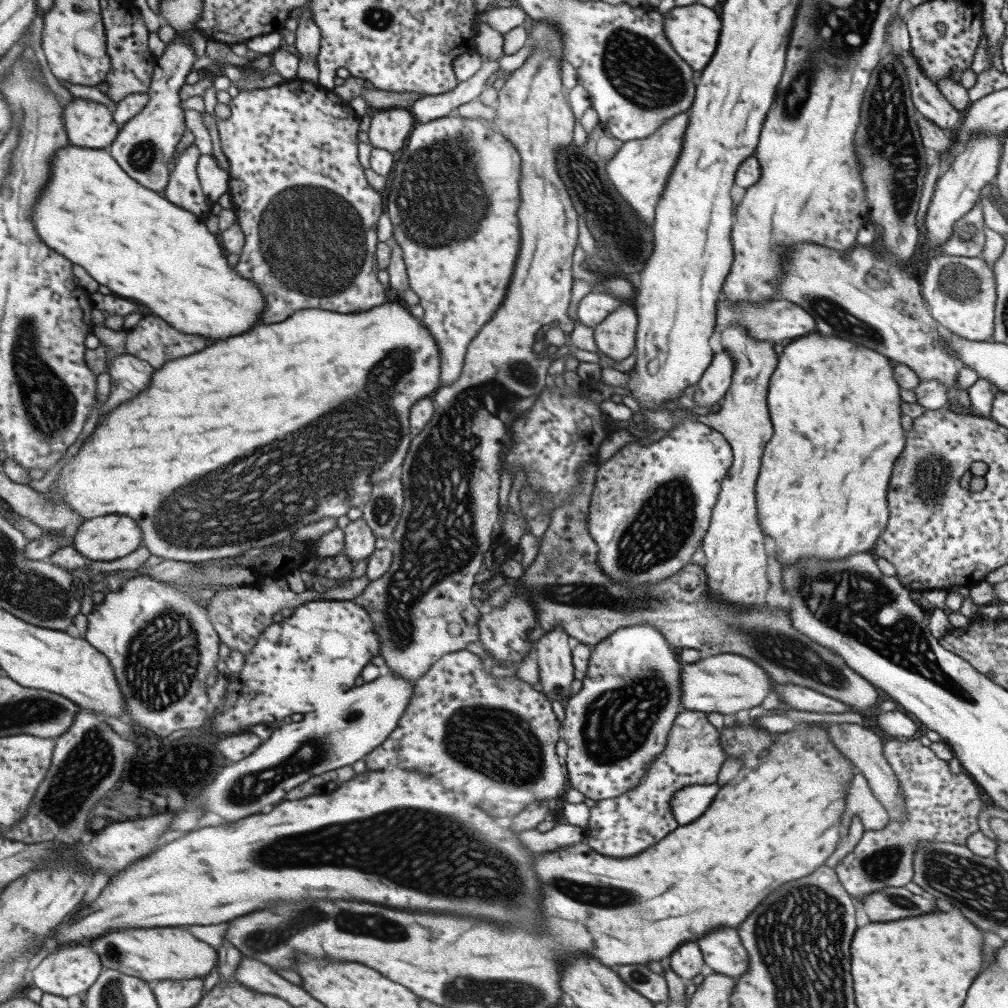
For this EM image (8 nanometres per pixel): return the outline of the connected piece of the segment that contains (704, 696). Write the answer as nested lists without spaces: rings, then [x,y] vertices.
[[[721,653],[716,655],[708,656],[707,658],[699,659],[697,662],[692,662],[691,664],[686,664],[684,667],[680,665],[680,684],[679,684],[679,698],[680,698],[680,708],[699,711],[699,712],[719,712],[719,714],[724,715],[727,718],[731,718],[735,712],[739,710],[749,710],[753,706],[759,706],[763,702],[764,698],[769,696],[771,692],[771,678],[767,674],[763,674],[764,670],[755,664],[755,662],[750,661],[748,658],[738,654],[731,653]]]

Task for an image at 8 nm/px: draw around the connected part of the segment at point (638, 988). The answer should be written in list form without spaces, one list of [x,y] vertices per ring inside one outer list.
[[[615,966],[613,968],[619,978],[629,988],[635,990],[643,998],[650,1000],[652,1003],[668,1002],[668,988],[663,975],[652,972],[647,966]]]

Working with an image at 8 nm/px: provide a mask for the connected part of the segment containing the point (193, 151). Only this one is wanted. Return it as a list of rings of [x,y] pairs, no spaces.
[[[193,144],[180,155],[175,155],[175,166],[169,172],[162,191],[163,198],[171,205],[190,211],[195,217],[204,218],[210,213],[213,202],[202,193],[196,175],[196,162],[200,155],[197,146]]]

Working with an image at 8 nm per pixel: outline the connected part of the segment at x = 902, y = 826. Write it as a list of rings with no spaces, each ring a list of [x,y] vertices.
[[[892,737],[882,745],[882,755],[900,786],[904,819],[901,822],[888,819],[877,832],[864,830],[853,850],[833,868],[845,892],[860,902],[866,894],[883,887],[903,887],[912,880],[913,855],[920,840],[965,845],[967,837],[979,831],[977,817],[984,807],[974,779],[962,770],[957,774],[951,772],[947,761],[935,757],[918,739]]]

